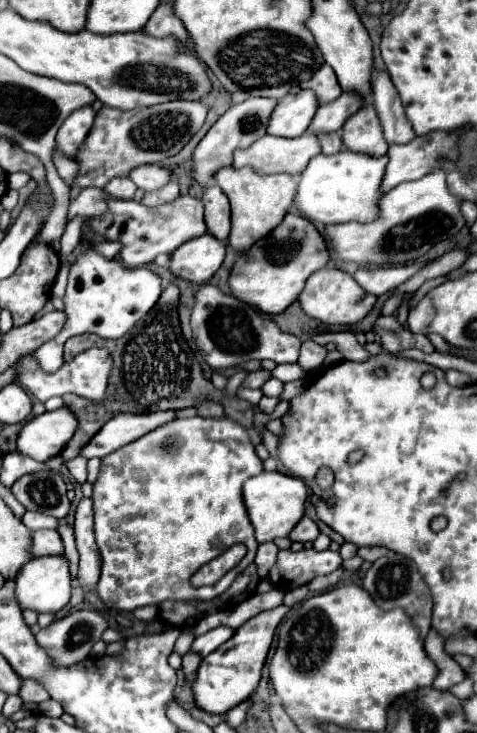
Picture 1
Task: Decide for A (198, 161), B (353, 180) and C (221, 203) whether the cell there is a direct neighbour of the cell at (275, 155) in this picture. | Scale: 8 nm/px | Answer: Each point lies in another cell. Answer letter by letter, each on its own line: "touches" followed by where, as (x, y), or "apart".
A: touches (246, 147)
B: touches (308, 163)
C: apart

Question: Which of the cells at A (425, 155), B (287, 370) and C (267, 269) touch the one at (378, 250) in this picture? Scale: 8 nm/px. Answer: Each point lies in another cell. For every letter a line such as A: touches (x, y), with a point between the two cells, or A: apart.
A: touches (408, 181)
B: apart
C: touches (327, 246)

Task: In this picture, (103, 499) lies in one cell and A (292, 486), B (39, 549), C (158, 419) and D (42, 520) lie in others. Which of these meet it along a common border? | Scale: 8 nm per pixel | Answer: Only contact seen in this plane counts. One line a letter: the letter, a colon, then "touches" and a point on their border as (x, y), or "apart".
A: touches (245, 505)
B: apart
C: touches (138, 437)
D: apart

